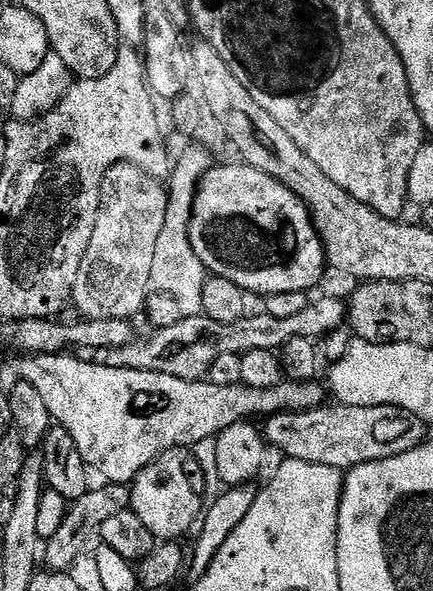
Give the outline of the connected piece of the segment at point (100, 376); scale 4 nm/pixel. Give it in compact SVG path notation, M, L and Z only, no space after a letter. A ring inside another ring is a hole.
M62 353L59 355L35 355L32 357L22 358L22 363L18 365L17 371L24 382L35 385L35 390L43 396L43 402L46 403L47 409L51 413L54 424L63 429L67 429L67 433L71 433L71 441L75 441L75 445L79 445L79 453L83 457L86 467L97 471L102 475L103 480L110 484L132 484L136 475L147 465L151 465L156 459L162 458L166 453L173 453L176 447L186 447L192 449L197 442L204 441L207 438L216 439L218 435L223 433L223 429L233 427L237 423L243 423L252 420L252 415L261 415L260 417L268 417L271 415L282 415L285 411L314 411L317 407L322 406L326 402L327 391L324 386L322 388L317 381L312 382L290 382L282 381L279 385L275 385L271 389L251 389L245 383L236 383L235 385L215 385L208 381L194 381L192 379L180 379L179 377L171 377L163 373L151 373L150 371L140 371L139 369L107 369L107 365L95 365L88 358L76 359L76 354Z

